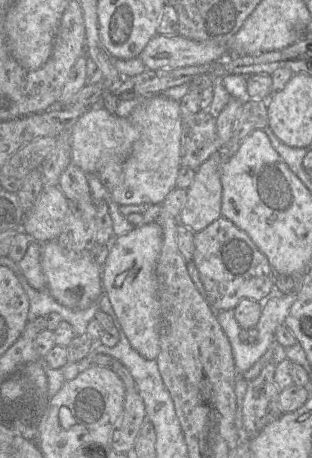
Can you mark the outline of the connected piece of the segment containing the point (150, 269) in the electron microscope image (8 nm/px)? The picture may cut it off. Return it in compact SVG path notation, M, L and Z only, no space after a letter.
M157 222L136 226L113 239L102 266L104 294L108 296L131 347L147 360L155 360L159 353L160 303L156 264L162 242L162 230Z

